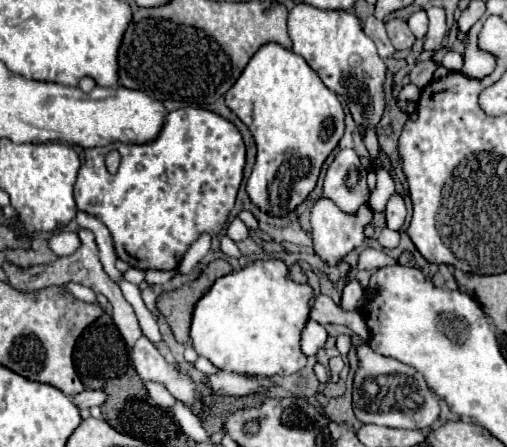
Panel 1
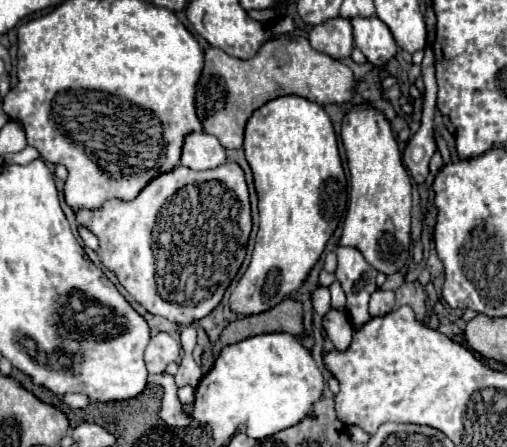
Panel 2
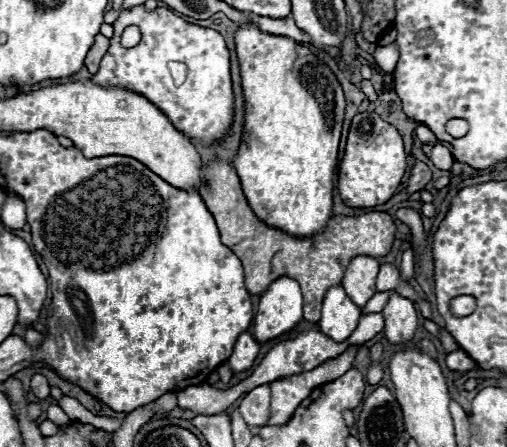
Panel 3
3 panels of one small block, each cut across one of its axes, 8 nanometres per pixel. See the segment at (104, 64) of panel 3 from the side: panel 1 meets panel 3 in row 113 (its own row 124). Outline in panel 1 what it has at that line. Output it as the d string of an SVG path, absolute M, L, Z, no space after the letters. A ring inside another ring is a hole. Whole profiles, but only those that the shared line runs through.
M180 108L166 114L158 138L148 144L114 142L108 146L86 148L84 166L80 168L74 186L74 200L78 210L100 218L108 226L120 260L140 270L172 270L180 264L184 252L200 234L208 232L214 236L224 228L242 182L244 164L246 148L232 122L204 108ZM110 150L118 150L122 156L120 168L114 176L108 174L104 166L104 158Z

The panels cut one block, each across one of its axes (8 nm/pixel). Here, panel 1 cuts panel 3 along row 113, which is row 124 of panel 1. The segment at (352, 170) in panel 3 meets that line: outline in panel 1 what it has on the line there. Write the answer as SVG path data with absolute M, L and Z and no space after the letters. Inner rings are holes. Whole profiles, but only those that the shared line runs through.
M298 2L288 14L288 34L292 40L292 50L300 54L320 80L340 94L354 116L356 124L366 126L366 150L370 160L378 158L380 146L374 134L374 126L384 112L384 94L382 86L386 80L386 66L376 52L374 42L362 32L358 18L346 10L320 10L316 6Z

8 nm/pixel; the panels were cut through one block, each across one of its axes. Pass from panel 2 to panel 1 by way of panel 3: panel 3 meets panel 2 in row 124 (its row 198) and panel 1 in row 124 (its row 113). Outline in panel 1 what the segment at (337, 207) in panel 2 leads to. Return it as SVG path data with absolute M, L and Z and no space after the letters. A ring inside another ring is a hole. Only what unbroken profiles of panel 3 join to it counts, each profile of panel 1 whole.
M276 42L264 44L226 92L226 106L248 126L258 156L246 182L252 202L268 214L286 216L314 190L320 168L344 134L344 110L306 60Z

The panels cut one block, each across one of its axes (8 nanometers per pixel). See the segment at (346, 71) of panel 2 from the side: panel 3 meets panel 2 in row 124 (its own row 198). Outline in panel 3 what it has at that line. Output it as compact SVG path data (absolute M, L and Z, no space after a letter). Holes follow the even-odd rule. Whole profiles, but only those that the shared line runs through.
M214 158L208 166L204 166L204 186L198 188L198 194L206 202L208 210L214 214L218 230L222 234L222 244L226 244L244 264L246 288L250 294L262 296L268 286L288 276L296 280L304 294L304 318L314 324L320 320L320 308L326 292L334 286L342 284L344 272L356 256L382 258L392 250L392 242L396 236L396 224L386 212L368 212L362 216L332 216L324 232L312 238L292 238L280 230L272 230L260 222L240 188L240 180L232 166Z

